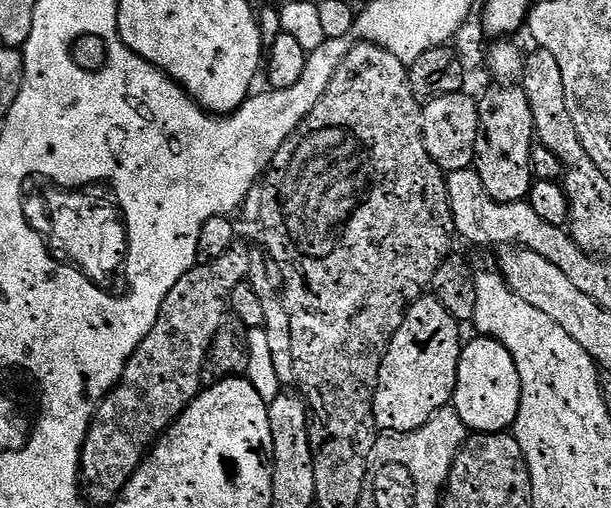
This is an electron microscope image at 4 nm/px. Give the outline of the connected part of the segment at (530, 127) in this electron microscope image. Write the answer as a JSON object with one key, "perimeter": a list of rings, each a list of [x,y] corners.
{"perimeter":[[[494,86],[478,100],[478,133],[476,134],[476,150],[472,165],[480,182],[484,182],[484,190],[496,202],[501,204],[521,204],[530,195],[530,185],[534,183],[534,171],[530,155],[536,143],[534,123],[532,122],[532,106],[528,106],[528,94],[520,86]]]}

